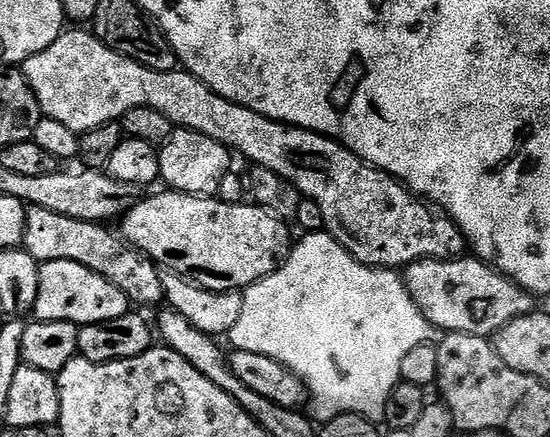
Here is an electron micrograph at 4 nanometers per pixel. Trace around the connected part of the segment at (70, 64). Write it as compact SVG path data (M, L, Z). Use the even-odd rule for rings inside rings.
M76 31L80 32L61 32L54 43L42 50L42 54L34 54L34 58L24 61L22 65L24 77L41 113L54 118L54 122L62 122L69 130L83 134L103 124L118 122L138 106L153 108L158 110L158 114L166 114L168 121L176 128L189 128L198 134L206 134L206 138L214 138L214 142L231 150L237 157L245 156L249 165L274 170L274 174L294 185L303 199L318 202L326 231L358 262L369 264L372 268L403 270L419 260L455 260L465 255L464 235L449 216L409 192L399 180L359 160L338 141L305 128L296 128L293 124L271 120L246 106L238 106L238 102L222 98L198 77L183 70L150 70L110 50L110 46L103 44L91 31Z

